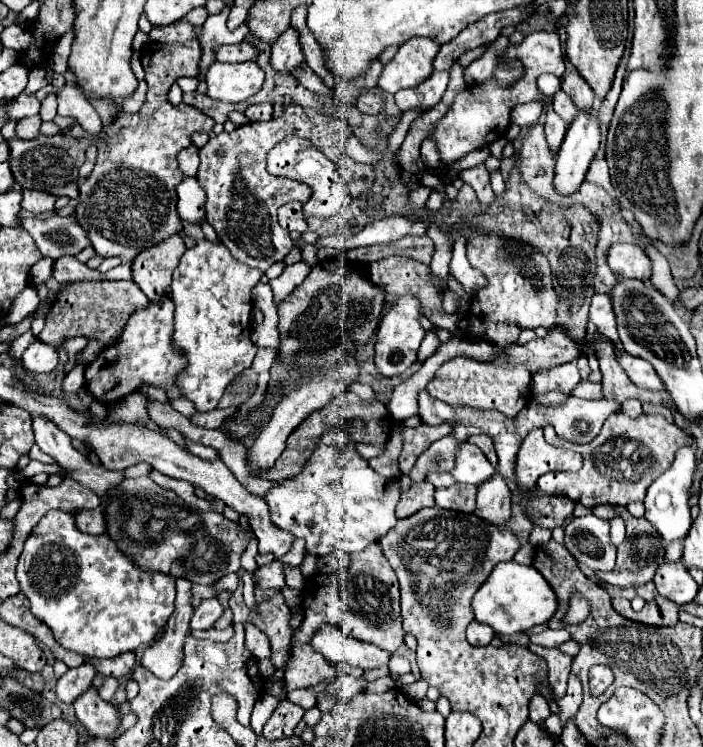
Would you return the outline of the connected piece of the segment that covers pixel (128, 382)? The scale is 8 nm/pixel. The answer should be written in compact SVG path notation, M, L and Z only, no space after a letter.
M165 299L161 305L151 303L147 309L139 309L131 315L121 339L101 351L97 361L85 367L87 389L101 403L119 401L121 397L131 395L143 383L163 387L165 391L175 385L177 373L185 367L185 359L171 347L173 335L173 301Z

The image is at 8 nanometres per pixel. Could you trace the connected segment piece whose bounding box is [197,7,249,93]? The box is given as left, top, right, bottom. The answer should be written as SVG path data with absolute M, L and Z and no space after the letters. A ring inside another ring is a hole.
M225 7L223 13L219 13L219 15L209 15L207 21L205 21L205 25L203 25L203 31L201 31L199 37L197 37L197 39L199 39L199 45L201 45L201 49L203 49L203 55L201 55L201 61L199 61L199 69L201 69L199 81L201 81L201 83L199 83L197 93L205 93L205 91L203 91L203 87L205 87L205 85L203 85L203 75L205 75L207 67L213 63L215 49L221 47L221 45L227 45L227 43L239 43L239 41L243 41L245 35L249 33L247 23L239 25L235 31L227 31L227 27L225 27L227 13L229 13L229 9Z

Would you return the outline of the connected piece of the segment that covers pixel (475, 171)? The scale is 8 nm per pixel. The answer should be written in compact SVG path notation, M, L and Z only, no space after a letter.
M481 163L481 165L475 165L475 167L471 167L471 169L465 169L465 171L461 171L459 173L459 177L463 179L463 181L467 181L473 189L475 189L475 193L477 193L477 197L479 197L479 201L483 201L483 203L489 203L491 199L493 199L493 189L491 189L491 183L489 183L489 171L485 169L485 165Z

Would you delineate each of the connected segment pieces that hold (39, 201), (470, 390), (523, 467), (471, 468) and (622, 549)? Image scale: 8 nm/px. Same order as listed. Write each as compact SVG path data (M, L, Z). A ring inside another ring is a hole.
M23 189L23 203L21 205L23 205L23 209L31 211L33 215L41 215L41 213L55 209L55 197L45 191Z
M461 357L445 361L437 371L435 377L425 387L429 395L449 405L459 407L473 407L473 409L495 409L507 417L515 417L521 409L525 409L531 401L531 373L521 367L493 367L493 365L479 365L477 361L463 361Z
M533 429L517 453L515 475L521 489L533 489L537 479L547 471L577 471L581 467L583 459L577 451L551 447L543 437L543 429Z
M463 443L461 449L457 451L457 461L455 469L451 475L459 483L469 483L469 485L483 485L495 475L495 467L485 459L485 455L471 443Z
M623 515L625 527L627 527L627 537L617 549L617 565L611 573L599 573L599 581L607 585L641 585L653 579L653 571L665 561L665 545L661 541L661 535L657 535L655 527L647 519L637 519L631 515Z

